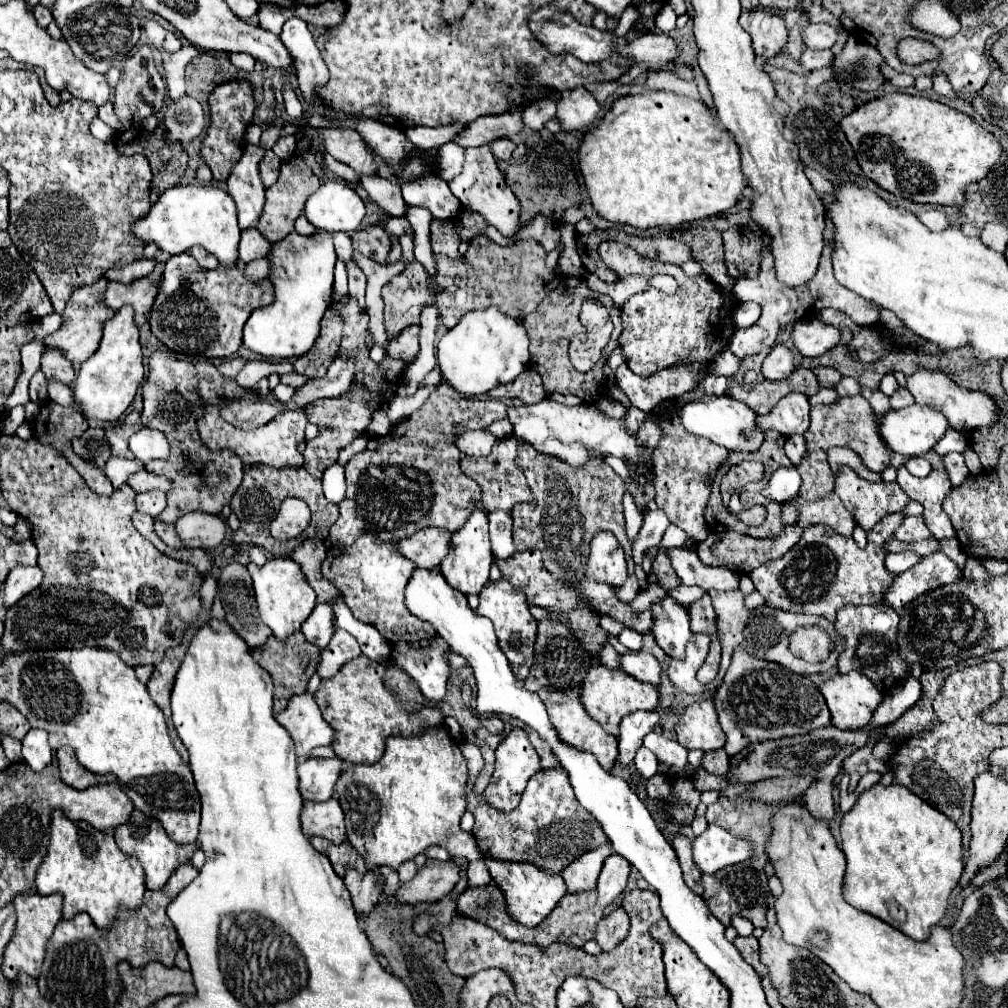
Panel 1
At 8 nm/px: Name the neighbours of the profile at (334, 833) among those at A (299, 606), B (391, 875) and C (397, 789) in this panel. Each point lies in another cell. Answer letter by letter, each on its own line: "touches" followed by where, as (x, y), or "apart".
A: apart
B: apart
C: touches (344, 815)

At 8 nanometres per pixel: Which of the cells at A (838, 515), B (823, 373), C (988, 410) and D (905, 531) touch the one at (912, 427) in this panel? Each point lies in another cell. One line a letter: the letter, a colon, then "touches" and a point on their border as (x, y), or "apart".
A: apart
B: apart
C: touches (936, 408)
D: apart

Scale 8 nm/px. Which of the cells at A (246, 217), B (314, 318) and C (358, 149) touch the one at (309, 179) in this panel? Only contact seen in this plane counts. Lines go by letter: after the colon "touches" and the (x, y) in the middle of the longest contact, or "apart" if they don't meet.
A: touches (263, 207)
B: touches (284, 237)
C: apart

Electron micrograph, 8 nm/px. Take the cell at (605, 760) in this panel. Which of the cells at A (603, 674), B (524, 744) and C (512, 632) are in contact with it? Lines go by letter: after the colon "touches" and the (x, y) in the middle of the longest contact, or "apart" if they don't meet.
A: touches (587, 710)
B: apart
C: touches (533, 652)

